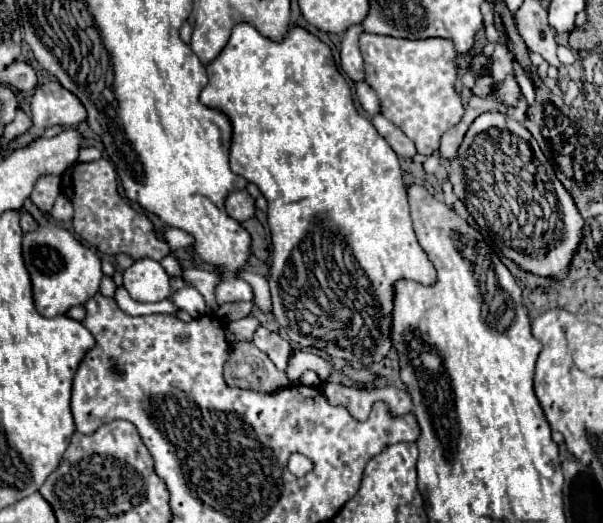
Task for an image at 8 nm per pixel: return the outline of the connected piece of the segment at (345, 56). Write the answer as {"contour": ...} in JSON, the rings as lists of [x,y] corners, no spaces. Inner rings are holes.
{"contour":[[[352,25],[344,33],[342,45],[340,45],[340,65],[352,81],[362,81],[364,79],[362,55],[360,55],[360,49],[358,49],[358,37],[360,37],[362,31],[364,29],[360,25]]]}

